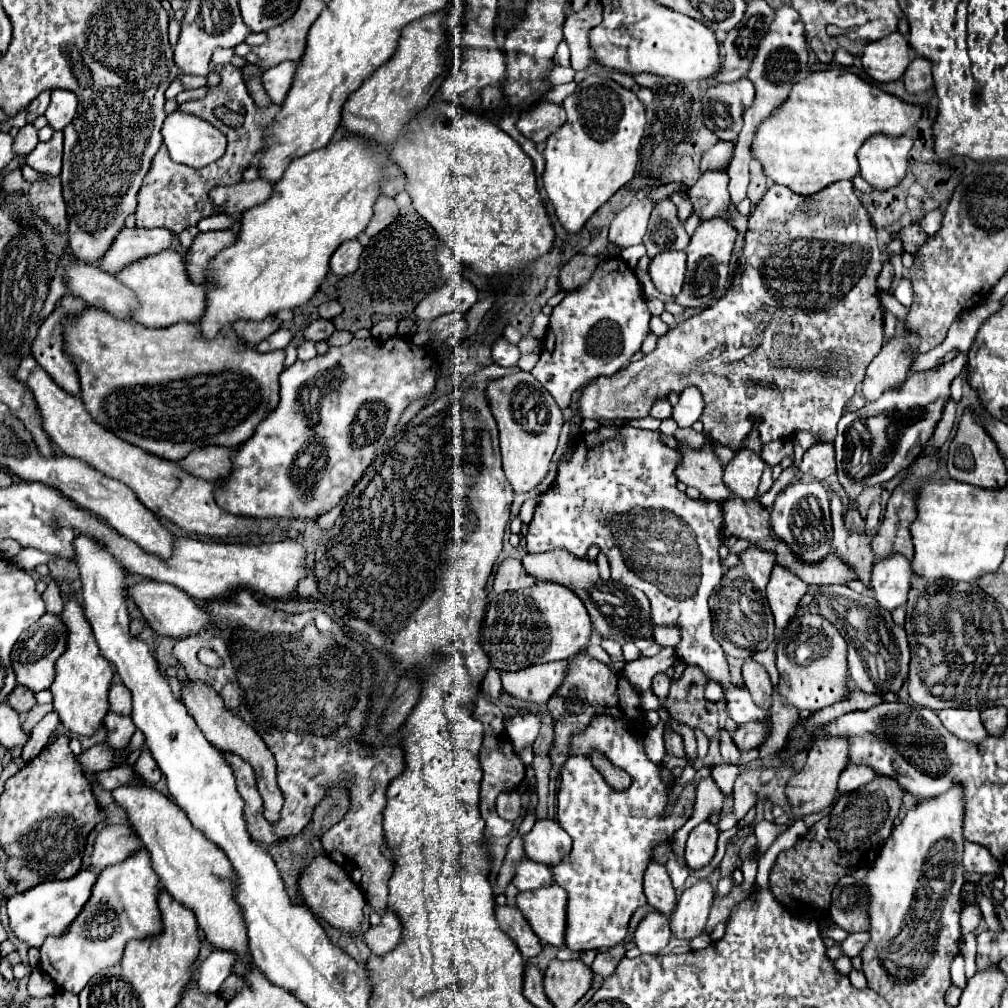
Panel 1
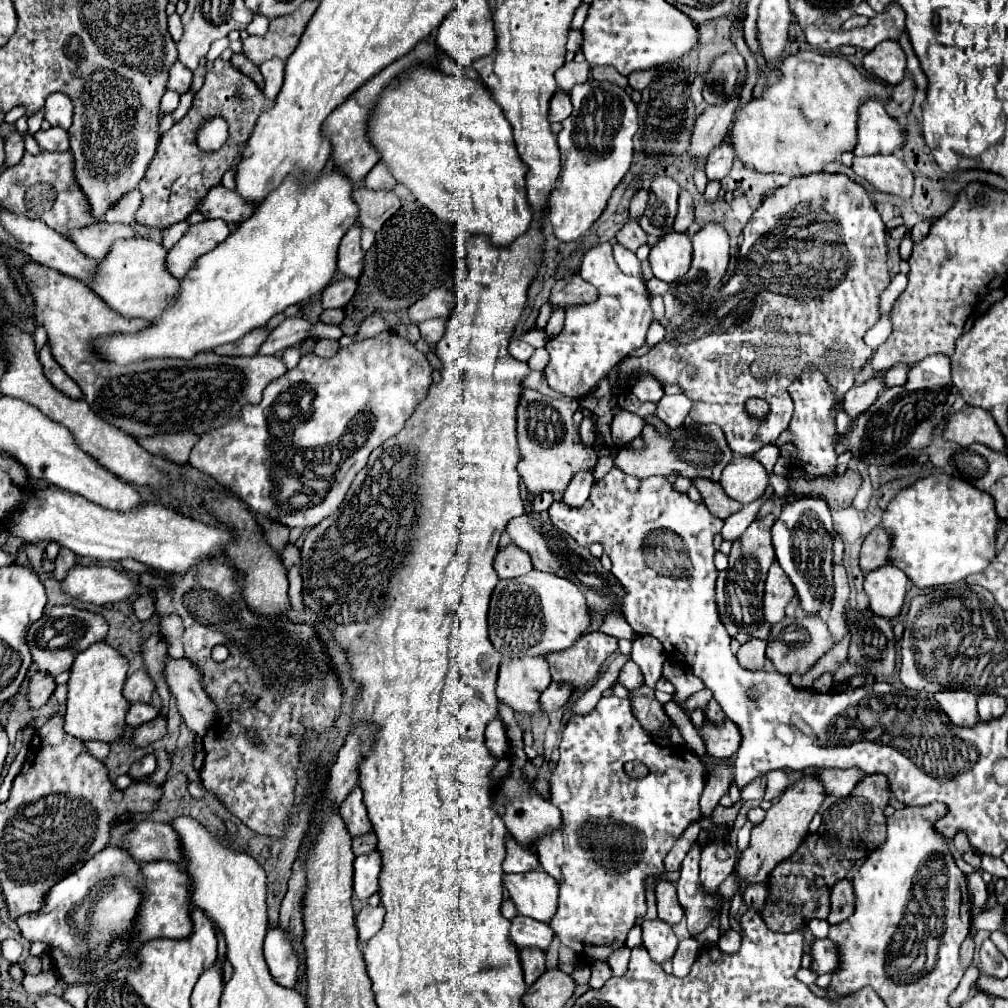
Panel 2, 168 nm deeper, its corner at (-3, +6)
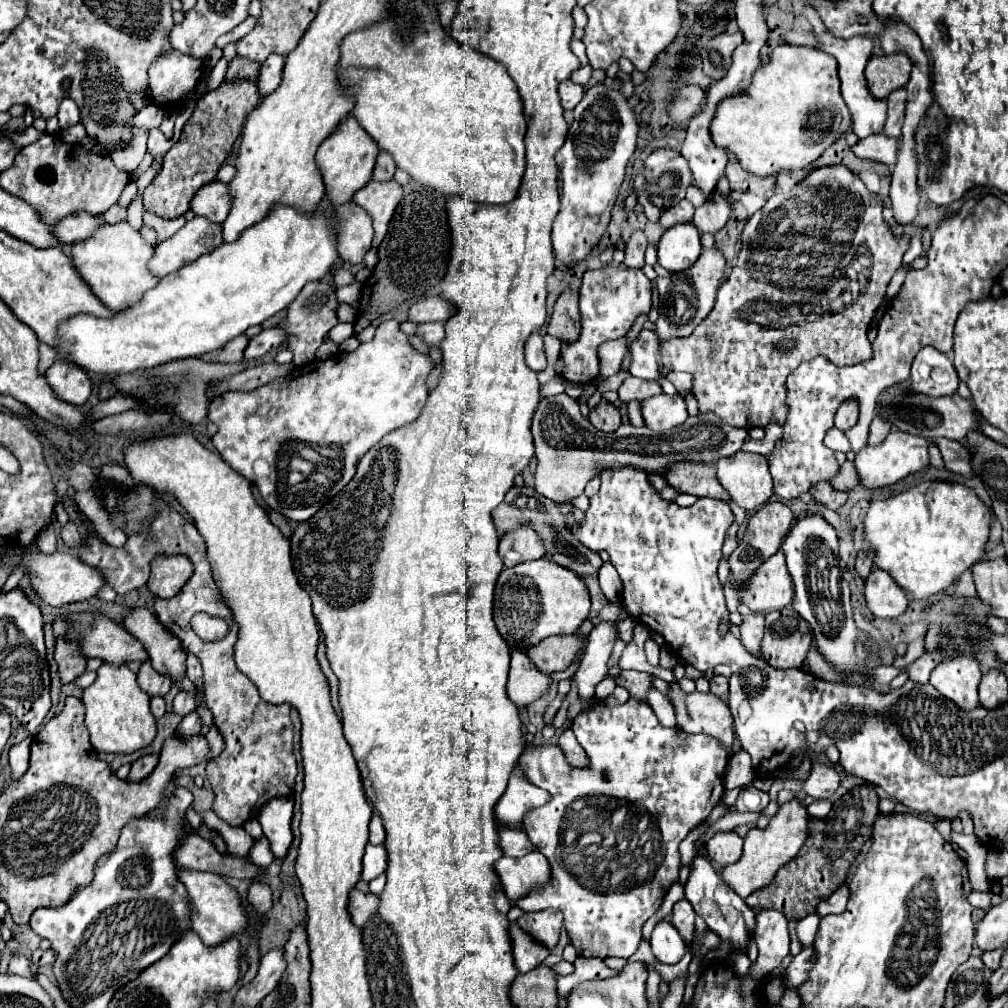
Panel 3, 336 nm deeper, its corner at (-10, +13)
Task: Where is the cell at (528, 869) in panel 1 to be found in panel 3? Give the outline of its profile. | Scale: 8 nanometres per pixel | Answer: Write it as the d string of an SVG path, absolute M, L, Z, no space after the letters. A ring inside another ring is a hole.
M500 827L500 847L506 857L524 857L526 853L534 851L536 847L532 841L526 837L524 829L510 829L510 827Z

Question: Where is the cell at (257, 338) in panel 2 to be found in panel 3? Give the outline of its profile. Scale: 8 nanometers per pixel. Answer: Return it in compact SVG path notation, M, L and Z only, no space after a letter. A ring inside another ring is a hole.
M246 335L236 337L234 341L228 341L222 349L216 349L216 351L206 353L202 359L204 359L204 361L220 361L220 363L240 361L240 359L244 359L244 349L246 349L248 341L250 341L250 339L248 339Z

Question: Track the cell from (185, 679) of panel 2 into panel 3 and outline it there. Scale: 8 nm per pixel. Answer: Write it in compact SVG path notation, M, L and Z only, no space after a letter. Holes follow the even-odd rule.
M132 609L124 619L124 627L142 641L150 655L150 663L158 673L172 681L180 681L186 675L186 651L182 649L180 639L164 629L156 615L148 609Z

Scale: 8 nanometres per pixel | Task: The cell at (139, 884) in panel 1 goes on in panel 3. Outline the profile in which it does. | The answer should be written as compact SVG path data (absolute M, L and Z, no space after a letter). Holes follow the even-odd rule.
M176 869L178 881L188 891L188 905L190 905L190 929L200 935L206 945L216 945L226 937L234 937L238 931L246 927L246 913L238 901L238 893L216 873L206 871L192 871L192 869Z

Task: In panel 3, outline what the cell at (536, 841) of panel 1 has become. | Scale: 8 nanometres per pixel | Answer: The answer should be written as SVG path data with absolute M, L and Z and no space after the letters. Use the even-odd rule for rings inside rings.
M514 769L506 787L506 793L496 805L496 819L502 827L522 829L522 819L528 811L538 809L550 801L550 793L532 785L520 769Z

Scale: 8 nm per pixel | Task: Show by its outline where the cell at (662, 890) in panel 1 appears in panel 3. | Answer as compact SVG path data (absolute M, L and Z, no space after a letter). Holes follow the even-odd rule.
M682 899L674 905L672 909L672 925L682 933L684 941L692 941L692 933L694 933L694 909L692 905Z

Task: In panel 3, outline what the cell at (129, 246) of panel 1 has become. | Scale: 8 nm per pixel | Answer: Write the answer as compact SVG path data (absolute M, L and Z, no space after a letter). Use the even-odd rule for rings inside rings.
M74 213L74 217L66 217L62 225L54 225L54 233L58 233L60 241L66 243L78 243L90 239L100 227L104 225L102 215L90 215L90 213Z

